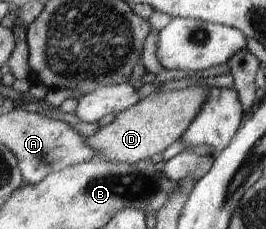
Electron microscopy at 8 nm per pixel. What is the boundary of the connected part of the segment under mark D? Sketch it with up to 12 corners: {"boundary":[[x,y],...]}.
{"boundary":[[205,86],[153,91],[85,144],[105,162],[163,152],[207,98]]}

